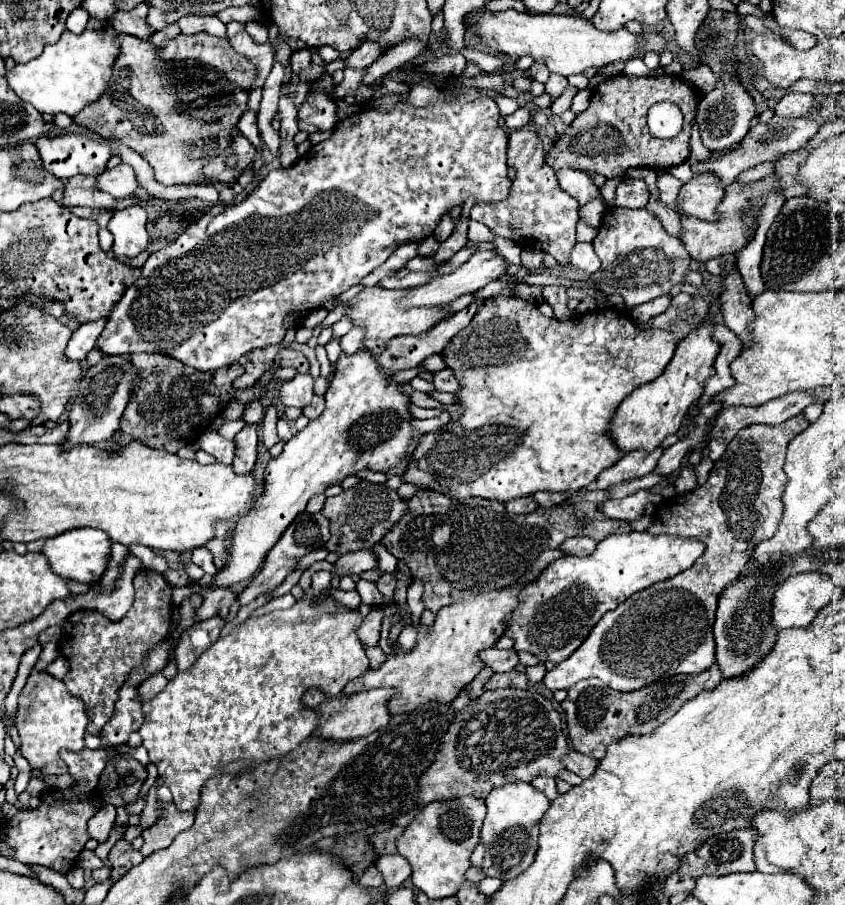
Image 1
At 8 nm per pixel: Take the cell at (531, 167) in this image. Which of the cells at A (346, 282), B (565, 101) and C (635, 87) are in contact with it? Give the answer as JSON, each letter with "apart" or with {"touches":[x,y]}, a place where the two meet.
{"A":{"touches":[497,201]},"B":"apart","C":{"touches":[546,161]}}

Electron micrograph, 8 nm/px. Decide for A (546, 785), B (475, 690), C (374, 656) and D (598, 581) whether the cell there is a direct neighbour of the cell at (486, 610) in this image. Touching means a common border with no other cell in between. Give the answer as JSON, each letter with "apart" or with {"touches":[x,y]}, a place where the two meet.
{"A":"apart","B":{"touches":[475,676]},"C":{"touches":[381,664]},"D":{"touches":[511,612]}}

